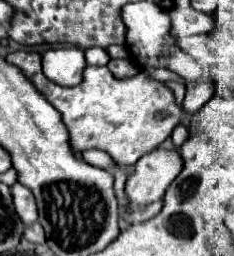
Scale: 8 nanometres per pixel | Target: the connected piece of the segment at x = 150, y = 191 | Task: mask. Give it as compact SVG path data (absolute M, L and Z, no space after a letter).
M154 149L144 155L136 165L134 173L126 181L126 211L146 207L146 203L160 201L168 185L176 179L182 169L182 159L176 151Z

